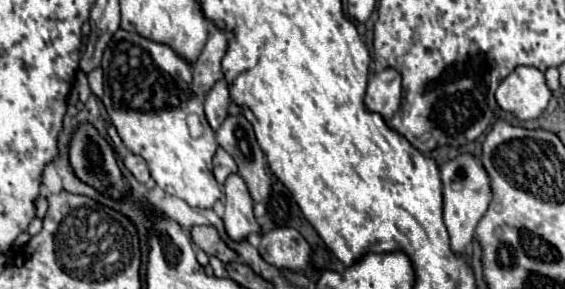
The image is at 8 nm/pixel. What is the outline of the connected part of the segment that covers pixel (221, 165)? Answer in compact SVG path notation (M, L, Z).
M218 148L216 154L214 154L214 176L216 176L216 182L218 184L224 184L224 180L228 178L228 174L232 174L236 170L238 168L236 168L234 158L226 150Z

